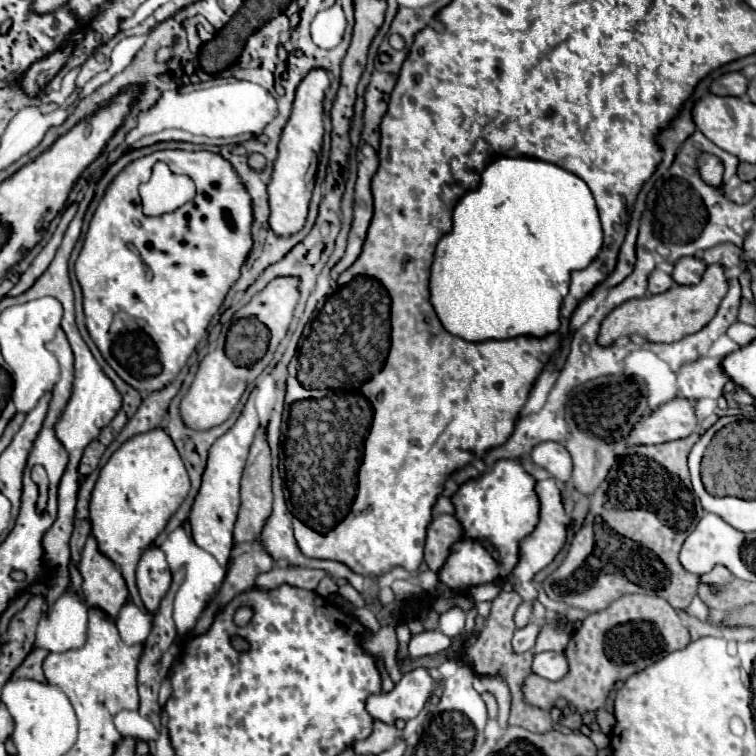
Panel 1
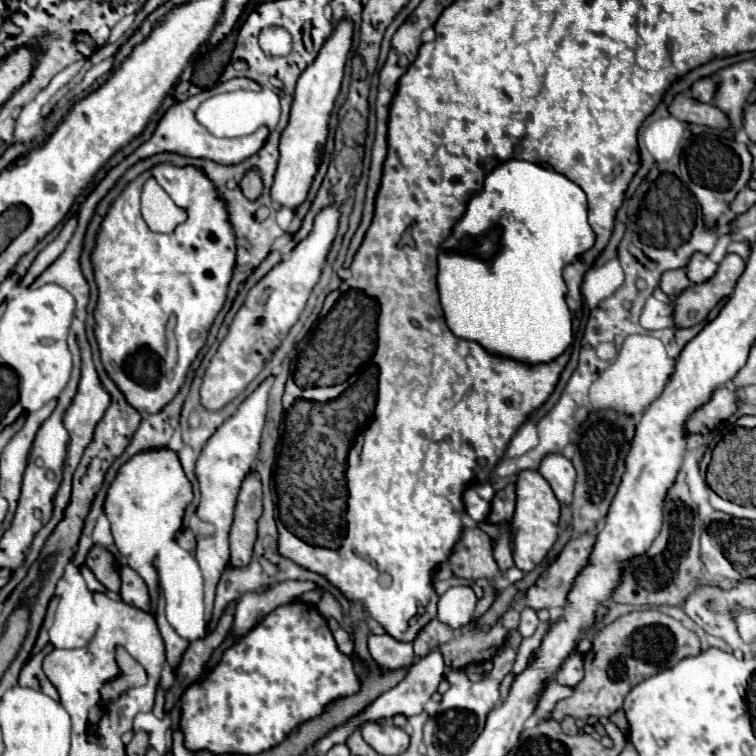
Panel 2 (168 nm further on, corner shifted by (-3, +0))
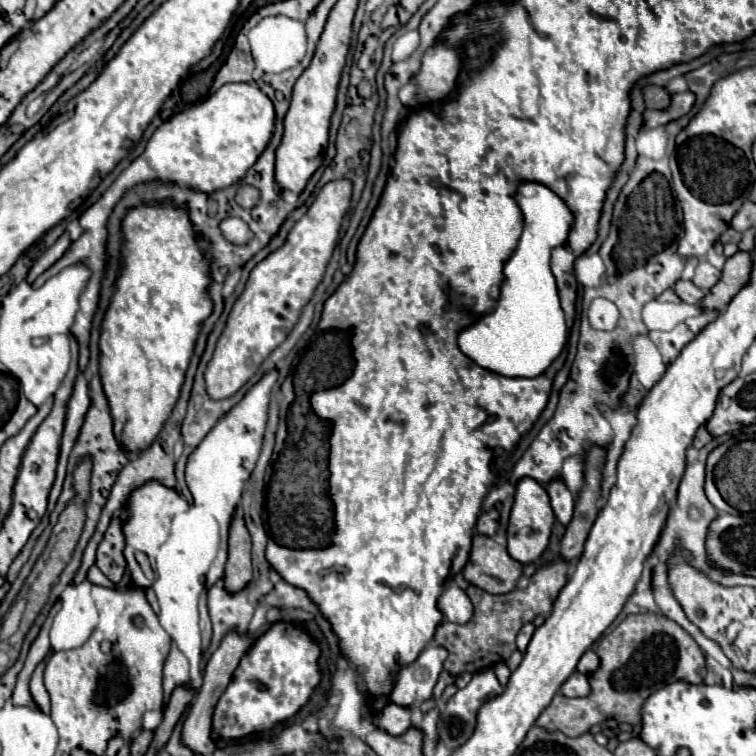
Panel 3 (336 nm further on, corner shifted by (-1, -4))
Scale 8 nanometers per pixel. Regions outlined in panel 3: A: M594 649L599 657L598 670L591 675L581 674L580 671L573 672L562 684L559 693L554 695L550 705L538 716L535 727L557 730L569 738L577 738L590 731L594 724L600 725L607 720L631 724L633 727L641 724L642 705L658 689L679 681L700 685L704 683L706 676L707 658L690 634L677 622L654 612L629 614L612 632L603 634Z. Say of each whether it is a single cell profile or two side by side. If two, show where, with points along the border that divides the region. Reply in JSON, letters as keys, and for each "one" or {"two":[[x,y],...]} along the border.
{"A":{"two":[[589,675],[590,690],[587,695],[568,697],[561,692],[559,693]]}}

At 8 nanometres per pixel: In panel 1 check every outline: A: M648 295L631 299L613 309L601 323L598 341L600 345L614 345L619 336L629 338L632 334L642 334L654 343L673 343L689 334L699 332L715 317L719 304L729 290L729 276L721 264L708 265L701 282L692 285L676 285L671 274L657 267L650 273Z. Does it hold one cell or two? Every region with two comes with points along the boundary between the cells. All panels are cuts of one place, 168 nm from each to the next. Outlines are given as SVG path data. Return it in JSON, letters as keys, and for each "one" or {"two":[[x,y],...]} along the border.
{"A":{"two":[[675,285],[660,293],[648,294]]}}

